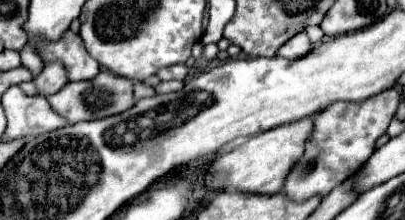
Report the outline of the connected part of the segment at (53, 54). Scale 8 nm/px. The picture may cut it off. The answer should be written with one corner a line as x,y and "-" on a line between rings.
70,29
54,43
40,39
38,55
42,55
42,63
52,63
58,59
68,73
68,81
86,81
100,71
98,61
88,55
80,35

